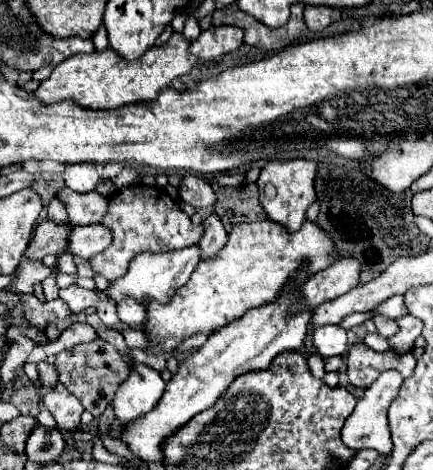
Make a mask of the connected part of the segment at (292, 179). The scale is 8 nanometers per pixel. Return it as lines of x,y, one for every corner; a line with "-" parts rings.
295,159
286,162
270,161
256,181
260,191
260,205
270,221
284,225
290,233
298,231
298,227
306,221
306,209
316,201
314,191
314,177
316,177
316,165
305,159

